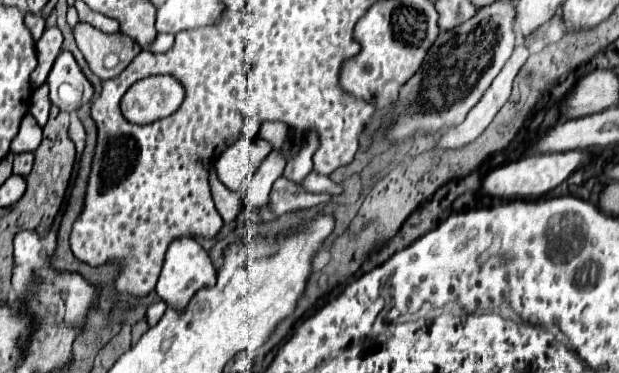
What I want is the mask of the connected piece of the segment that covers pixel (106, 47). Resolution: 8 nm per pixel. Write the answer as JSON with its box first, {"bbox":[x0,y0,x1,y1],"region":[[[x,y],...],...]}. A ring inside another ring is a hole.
{"bbox":[74,22,140,80],"region":[[[80,22],[74,30],[74,36],[76,36],[76,44],[78,44],[80,52],[84,54],[90,70],[100,80],[110,80],[110,78],[118,76],[132,62],[132,58],[136,58],[140,54],[140,46],[122,32],[104,34],[100,30],[92,28],[90,24]],[[108,54],[118,56],[118,64],[112,68],[104,66],[104,60]]]}

